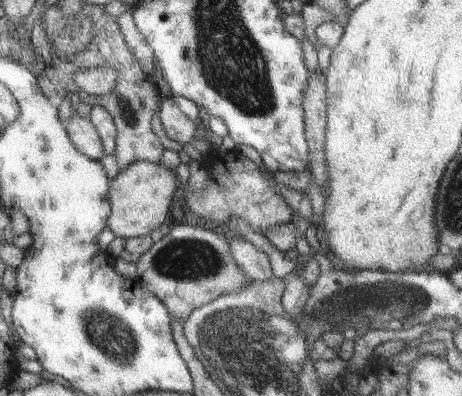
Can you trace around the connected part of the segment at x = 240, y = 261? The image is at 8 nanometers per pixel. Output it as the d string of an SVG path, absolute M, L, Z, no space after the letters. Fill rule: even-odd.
M226 238L234 262L240 266L245 274L255 281L264 281L274 277L268 255L259 250L244 238Z

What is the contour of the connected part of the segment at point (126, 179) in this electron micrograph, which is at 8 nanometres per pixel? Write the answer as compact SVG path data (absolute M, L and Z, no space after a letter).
M148 160L130 163L126 171L110 180L108 198L111 207L107 227L122 238L150 235L160 225L169 222L169 206L176 187L176 176L172 169Z

